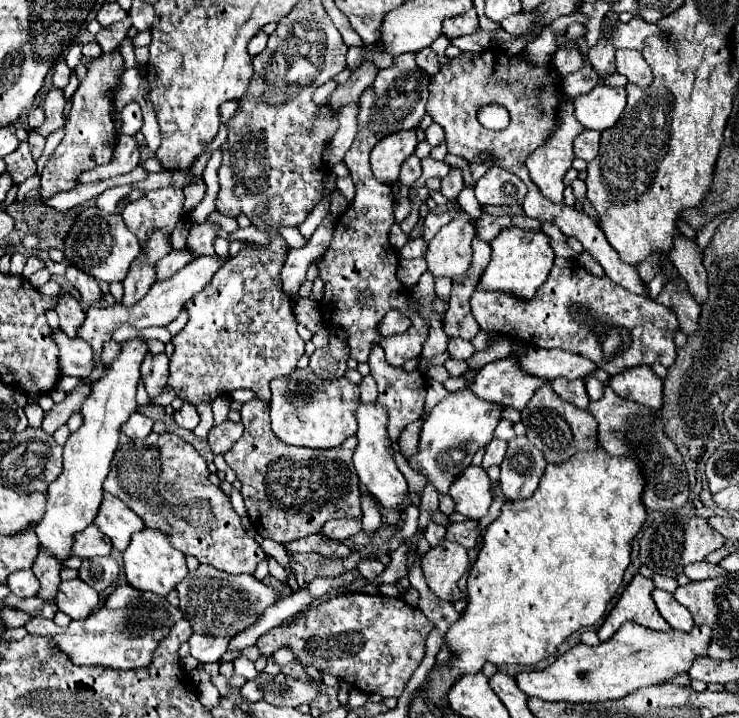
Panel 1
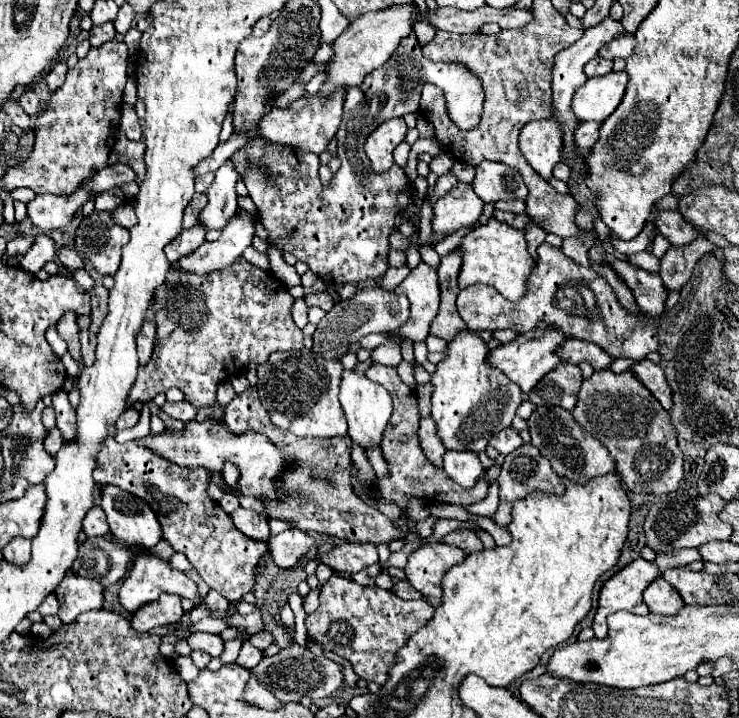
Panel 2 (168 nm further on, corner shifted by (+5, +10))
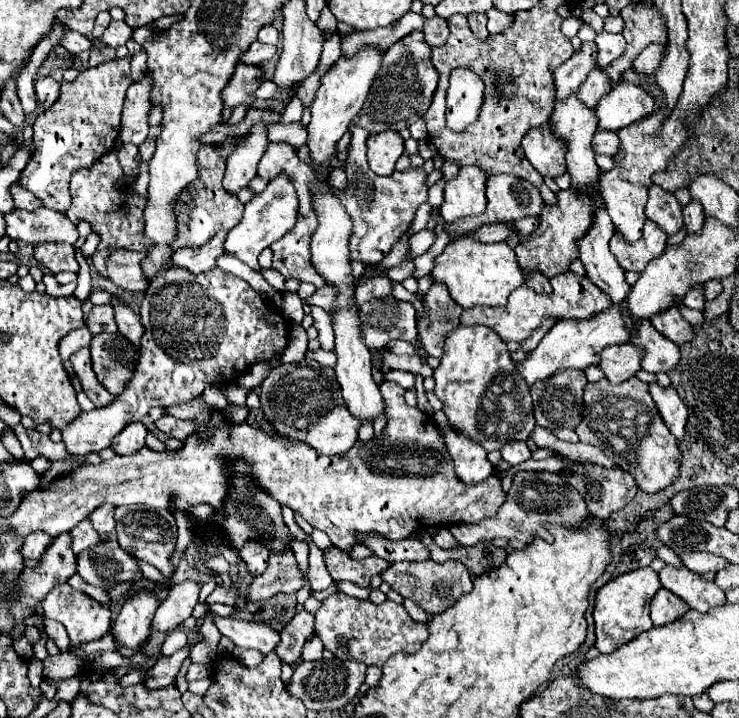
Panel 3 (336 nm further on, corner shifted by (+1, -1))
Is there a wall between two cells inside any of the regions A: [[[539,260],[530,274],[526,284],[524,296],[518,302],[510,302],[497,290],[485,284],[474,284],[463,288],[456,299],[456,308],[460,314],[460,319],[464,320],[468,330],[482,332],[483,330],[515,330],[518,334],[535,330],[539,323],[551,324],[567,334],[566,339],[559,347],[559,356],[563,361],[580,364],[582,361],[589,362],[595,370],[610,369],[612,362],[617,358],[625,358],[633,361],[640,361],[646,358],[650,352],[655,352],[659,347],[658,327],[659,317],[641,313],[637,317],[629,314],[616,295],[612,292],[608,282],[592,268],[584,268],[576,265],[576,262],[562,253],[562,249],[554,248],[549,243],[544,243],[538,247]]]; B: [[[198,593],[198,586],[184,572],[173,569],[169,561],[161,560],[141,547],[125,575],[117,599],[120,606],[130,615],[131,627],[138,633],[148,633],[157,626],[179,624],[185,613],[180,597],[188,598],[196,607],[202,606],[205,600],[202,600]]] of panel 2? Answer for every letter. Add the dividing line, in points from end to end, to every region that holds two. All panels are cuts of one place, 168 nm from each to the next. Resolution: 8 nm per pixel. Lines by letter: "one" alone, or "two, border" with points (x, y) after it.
A: two, border (569, 338), (577, 337), (593, 341), (614, 358)
B: two, border (180, 596), (174, 593), (163, 592), (153, 602), (140, 606), (130, 616)

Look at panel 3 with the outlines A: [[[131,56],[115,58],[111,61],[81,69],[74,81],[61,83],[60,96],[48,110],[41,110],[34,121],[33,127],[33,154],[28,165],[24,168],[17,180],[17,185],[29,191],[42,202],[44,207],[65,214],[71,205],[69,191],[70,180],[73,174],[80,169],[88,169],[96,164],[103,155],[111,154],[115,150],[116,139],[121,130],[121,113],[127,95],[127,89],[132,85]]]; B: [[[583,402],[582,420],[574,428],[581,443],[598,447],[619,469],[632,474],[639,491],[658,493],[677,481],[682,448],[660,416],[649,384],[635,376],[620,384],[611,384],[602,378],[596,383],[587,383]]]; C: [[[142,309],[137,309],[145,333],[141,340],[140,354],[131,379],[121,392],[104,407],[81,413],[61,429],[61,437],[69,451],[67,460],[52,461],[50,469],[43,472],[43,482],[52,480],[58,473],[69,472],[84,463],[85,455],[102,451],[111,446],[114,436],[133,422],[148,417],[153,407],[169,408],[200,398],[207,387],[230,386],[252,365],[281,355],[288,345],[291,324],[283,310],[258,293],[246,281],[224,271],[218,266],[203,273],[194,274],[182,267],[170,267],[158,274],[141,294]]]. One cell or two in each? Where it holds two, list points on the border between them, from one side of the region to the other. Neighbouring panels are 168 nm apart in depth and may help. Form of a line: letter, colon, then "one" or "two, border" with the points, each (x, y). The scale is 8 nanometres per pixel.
A: one
B: one
C: one

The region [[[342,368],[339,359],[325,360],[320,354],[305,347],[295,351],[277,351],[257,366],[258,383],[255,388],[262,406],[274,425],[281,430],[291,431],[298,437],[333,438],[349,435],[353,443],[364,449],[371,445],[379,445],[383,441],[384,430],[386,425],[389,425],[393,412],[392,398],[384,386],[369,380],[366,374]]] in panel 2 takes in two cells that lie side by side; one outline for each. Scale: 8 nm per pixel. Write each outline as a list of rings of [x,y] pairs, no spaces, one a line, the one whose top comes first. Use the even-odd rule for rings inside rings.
[[[312,349],[274,352],[257,366],[255,388],[261,404],[274,425],[298,437],[333,438],[346,436],[348,423],[339,401],[342,364],[339,359],[325,360]]]
[[[342,370],[339,401],[348,423],[349,439],[364,449],[371,445],[379,445],[383,441],[384,430],[386,425],[389,425],[390,415],[393,412],[393,401],[386,388],[369,380],[366,374],[359,374],[356,370]]]

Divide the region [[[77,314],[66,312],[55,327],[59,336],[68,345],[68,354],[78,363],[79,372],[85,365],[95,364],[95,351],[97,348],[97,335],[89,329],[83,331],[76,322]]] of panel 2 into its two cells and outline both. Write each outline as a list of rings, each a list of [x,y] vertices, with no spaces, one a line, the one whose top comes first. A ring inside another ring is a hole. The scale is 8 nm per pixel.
[[[71,311],[66,312],[64,317],[59,320],[58,325],[55,328],[59,336],[61,336],[64,342],[68,345],[68,354],[76,360],[78,363],[78,370],[81,372],[83,371],[85,365],[83,356],[81,355],[81,343],[79,338],[81,328],[78,327],[76,319],[76,313]]]
[[[89,329],[80,331],[81,355],[84,365],[95,364],[95,351],[97,348],[97,335]]]

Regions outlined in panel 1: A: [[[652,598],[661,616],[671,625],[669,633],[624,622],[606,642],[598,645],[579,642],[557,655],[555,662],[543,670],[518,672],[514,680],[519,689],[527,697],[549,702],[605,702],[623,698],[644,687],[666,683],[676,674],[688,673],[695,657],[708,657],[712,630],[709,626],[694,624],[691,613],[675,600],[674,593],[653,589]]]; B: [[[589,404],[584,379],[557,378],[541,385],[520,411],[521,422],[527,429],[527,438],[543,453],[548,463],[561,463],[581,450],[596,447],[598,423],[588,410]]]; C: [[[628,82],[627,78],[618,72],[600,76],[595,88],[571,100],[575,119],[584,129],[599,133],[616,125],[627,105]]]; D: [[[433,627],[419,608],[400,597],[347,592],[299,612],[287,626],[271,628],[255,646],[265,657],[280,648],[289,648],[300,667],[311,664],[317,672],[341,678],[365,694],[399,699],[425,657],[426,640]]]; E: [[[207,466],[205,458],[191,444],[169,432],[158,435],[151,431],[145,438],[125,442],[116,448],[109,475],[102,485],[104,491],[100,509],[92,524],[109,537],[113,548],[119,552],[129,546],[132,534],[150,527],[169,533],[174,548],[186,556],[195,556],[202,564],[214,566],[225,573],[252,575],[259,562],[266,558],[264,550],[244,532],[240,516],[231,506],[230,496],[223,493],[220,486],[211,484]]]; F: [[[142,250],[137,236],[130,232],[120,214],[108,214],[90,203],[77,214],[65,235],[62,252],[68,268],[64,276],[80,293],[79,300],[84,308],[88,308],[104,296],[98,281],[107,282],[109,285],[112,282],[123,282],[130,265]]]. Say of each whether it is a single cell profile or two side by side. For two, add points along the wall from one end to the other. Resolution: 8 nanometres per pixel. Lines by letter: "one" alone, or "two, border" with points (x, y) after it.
A: two, border (695, 624), (690, 630), (671, 629)
B: two, border (550, 381), (550, 387), (561, 398), (570, 401), (578, 407), (587, 409)
C: two, border (598, 83), (613, 87), (625, 87)
D: one
E: two, border (104, 491), (109, 491), (114, 496), (119, 497), (146, 526)
F: two, border (68, 265), (76, 266), (97, 281)

